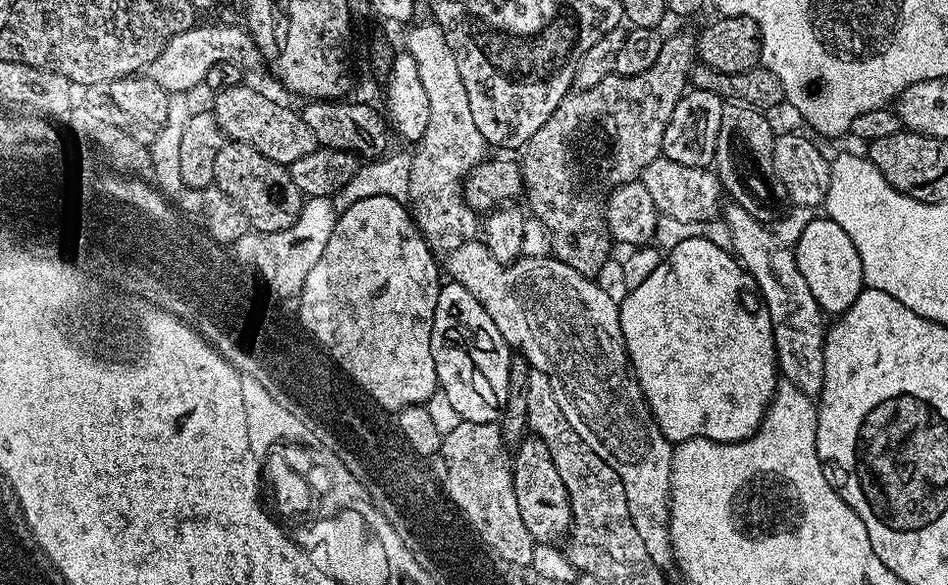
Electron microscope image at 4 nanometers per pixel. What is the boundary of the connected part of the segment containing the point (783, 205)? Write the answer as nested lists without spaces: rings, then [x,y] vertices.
[[[743,102],[725,103],[722,122],[718,126],[718,142],[714,171],[720,178],[720,187],[728,192],[731,203],[742,206],[746,214],[761,222],[775,222],[789,207],[788,191],[774,170],[774,142],[772,124],[761,109]]]

